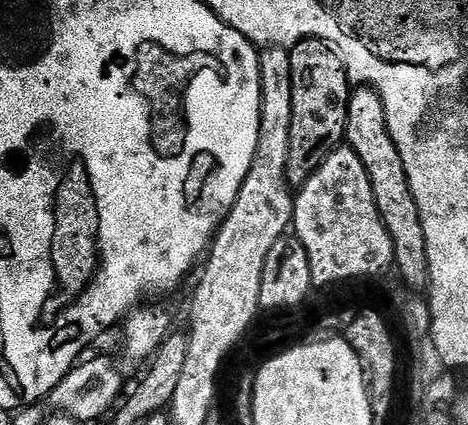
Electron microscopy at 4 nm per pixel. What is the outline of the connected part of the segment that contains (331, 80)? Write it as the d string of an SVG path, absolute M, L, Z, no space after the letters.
M302 41L289 52L291 65L291 125L288 154L294 159L301 159L309 155L321 143L325 135L325 122L333 111L333 98L337 95L337 82L343 79L340 63L333 57L333 52L324 45L318 45L313 41Z

